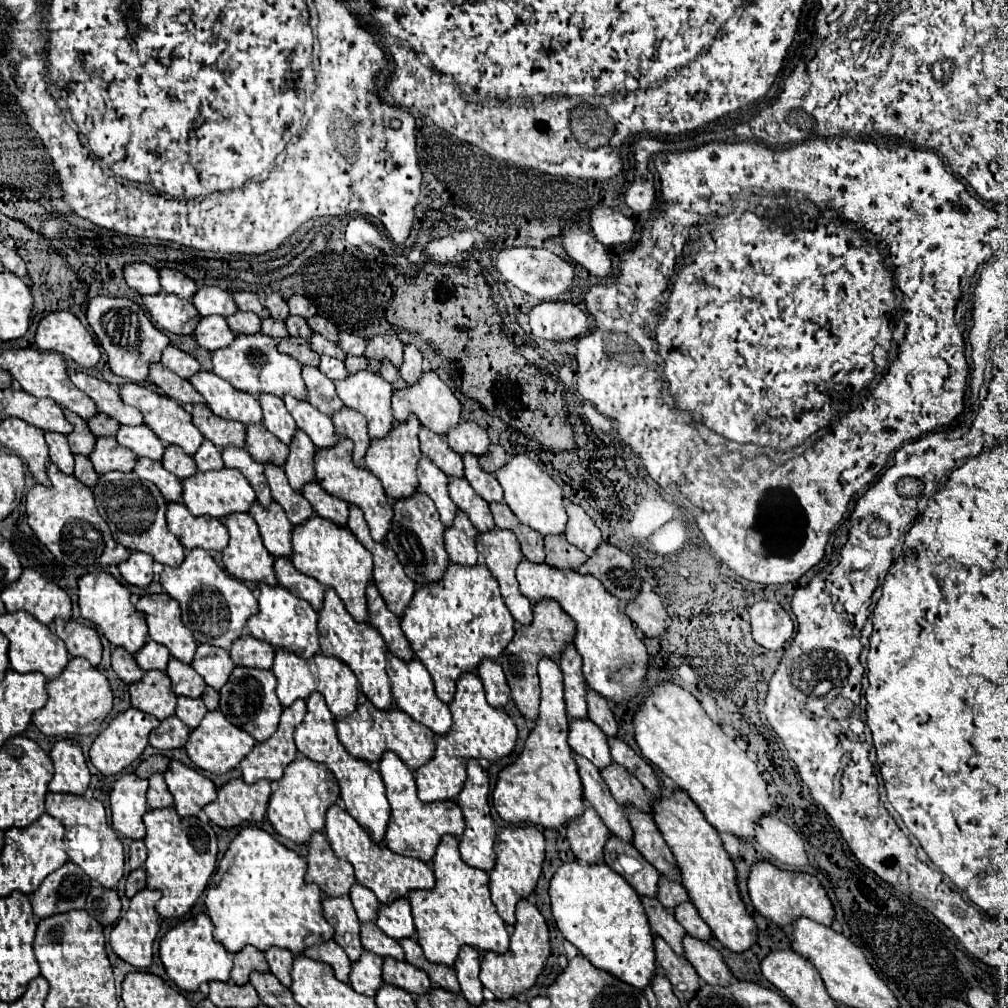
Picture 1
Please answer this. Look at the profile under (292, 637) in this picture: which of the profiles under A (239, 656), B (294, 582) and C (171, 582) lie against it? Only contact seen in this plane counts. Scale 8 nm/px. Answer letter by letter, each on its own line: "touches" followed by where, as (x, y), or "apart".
A: touches (261, 640)
B: touches (298, 597)
C: touches (251, 615)

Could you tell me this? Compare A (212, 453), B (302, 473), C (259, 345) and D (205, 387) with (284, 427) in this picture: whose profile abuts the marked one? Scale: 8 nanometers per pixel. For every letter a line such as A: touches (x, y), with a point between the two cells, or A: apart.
A: apart
B: touches (292, 436)
C: touches (269, 393)
D: touches (261, 408)

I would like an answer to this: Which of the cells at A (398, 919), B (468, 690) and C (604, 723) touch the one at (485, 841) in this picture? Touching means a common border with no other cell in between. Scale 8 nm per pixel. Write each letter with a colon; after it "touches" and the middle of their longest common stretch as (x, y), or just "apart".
A: apart
B: touches (465, 774)
C: apart

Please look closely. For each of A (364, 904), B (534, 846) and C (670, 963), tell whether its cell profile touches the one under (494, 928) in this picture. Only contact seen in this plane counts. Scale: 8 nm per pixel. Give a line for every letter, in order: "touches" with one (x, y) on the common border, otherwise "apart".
A: apart
B: touches (493, 902)
C: apart

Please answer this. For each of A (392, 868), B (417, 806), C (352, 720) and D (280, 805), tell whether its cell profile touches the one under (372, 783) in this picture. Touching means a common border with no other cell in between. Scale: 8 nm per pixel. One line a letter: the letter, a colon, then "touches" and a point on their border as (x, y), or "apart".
A: touches (359, 823)
B: touches (387, 800)
C: touches (347, 750)
D: touches (328, 769)

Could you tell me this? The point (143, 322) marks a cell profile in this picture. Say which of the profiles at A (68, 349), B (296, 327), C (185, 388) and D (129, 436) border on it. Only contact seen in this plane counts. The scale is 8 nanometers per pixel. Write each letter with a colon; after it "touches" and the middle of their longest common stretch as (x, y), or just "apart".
A: touches (93, 333)
B: apart
C: touches (148, 368)
D: apart

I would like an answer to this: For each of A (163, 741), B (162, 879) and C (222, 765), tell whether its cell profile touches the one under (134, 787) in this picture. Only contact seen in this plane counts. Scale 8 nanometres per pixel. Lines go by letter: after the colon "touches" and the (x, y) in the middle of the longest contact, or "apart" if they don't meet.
A: apart
B: touches (143, 823)
C: apart

